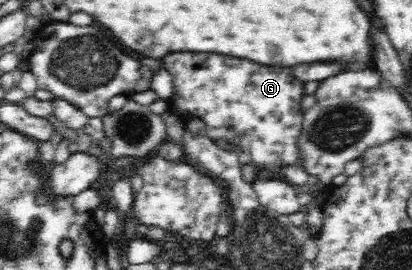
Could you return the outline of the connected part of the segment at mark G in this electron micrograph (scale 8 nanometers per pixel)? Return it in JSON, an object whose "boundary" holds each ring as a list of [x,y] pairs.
{"boundary":[[[179,52],[179,54],[173,54],[173,56],[165,56],[165,68],[169,70],[169,74],[172,76],[173,82],[175,82],[175,90],[168,98],[172,102],[174,108],[178,110],[184,110],[187,114],[193,117],[199,118],[206,124],[206,135],[217,140],[226,140],[229,143],[239,146],[241,149],[249,152],[252,158],[253,164],[261,170],[263,167],[273,168],[273,166],[281,166],[281,164],[291,164],[299,166],[297,147],[294,146],[294,137],[297,136],[298,130],[301,128],[302,113],[304,109],[299,108],[299,102],[303,98],[303,82],[299,80],[293,80],[293,74],[291,74],[291,68],[273,68],[273,66],[261,66],[261,64],[255,64],[251,60],[237,60],[237,58],[231,58],[231,56],[209,56],[205,52]]]}

